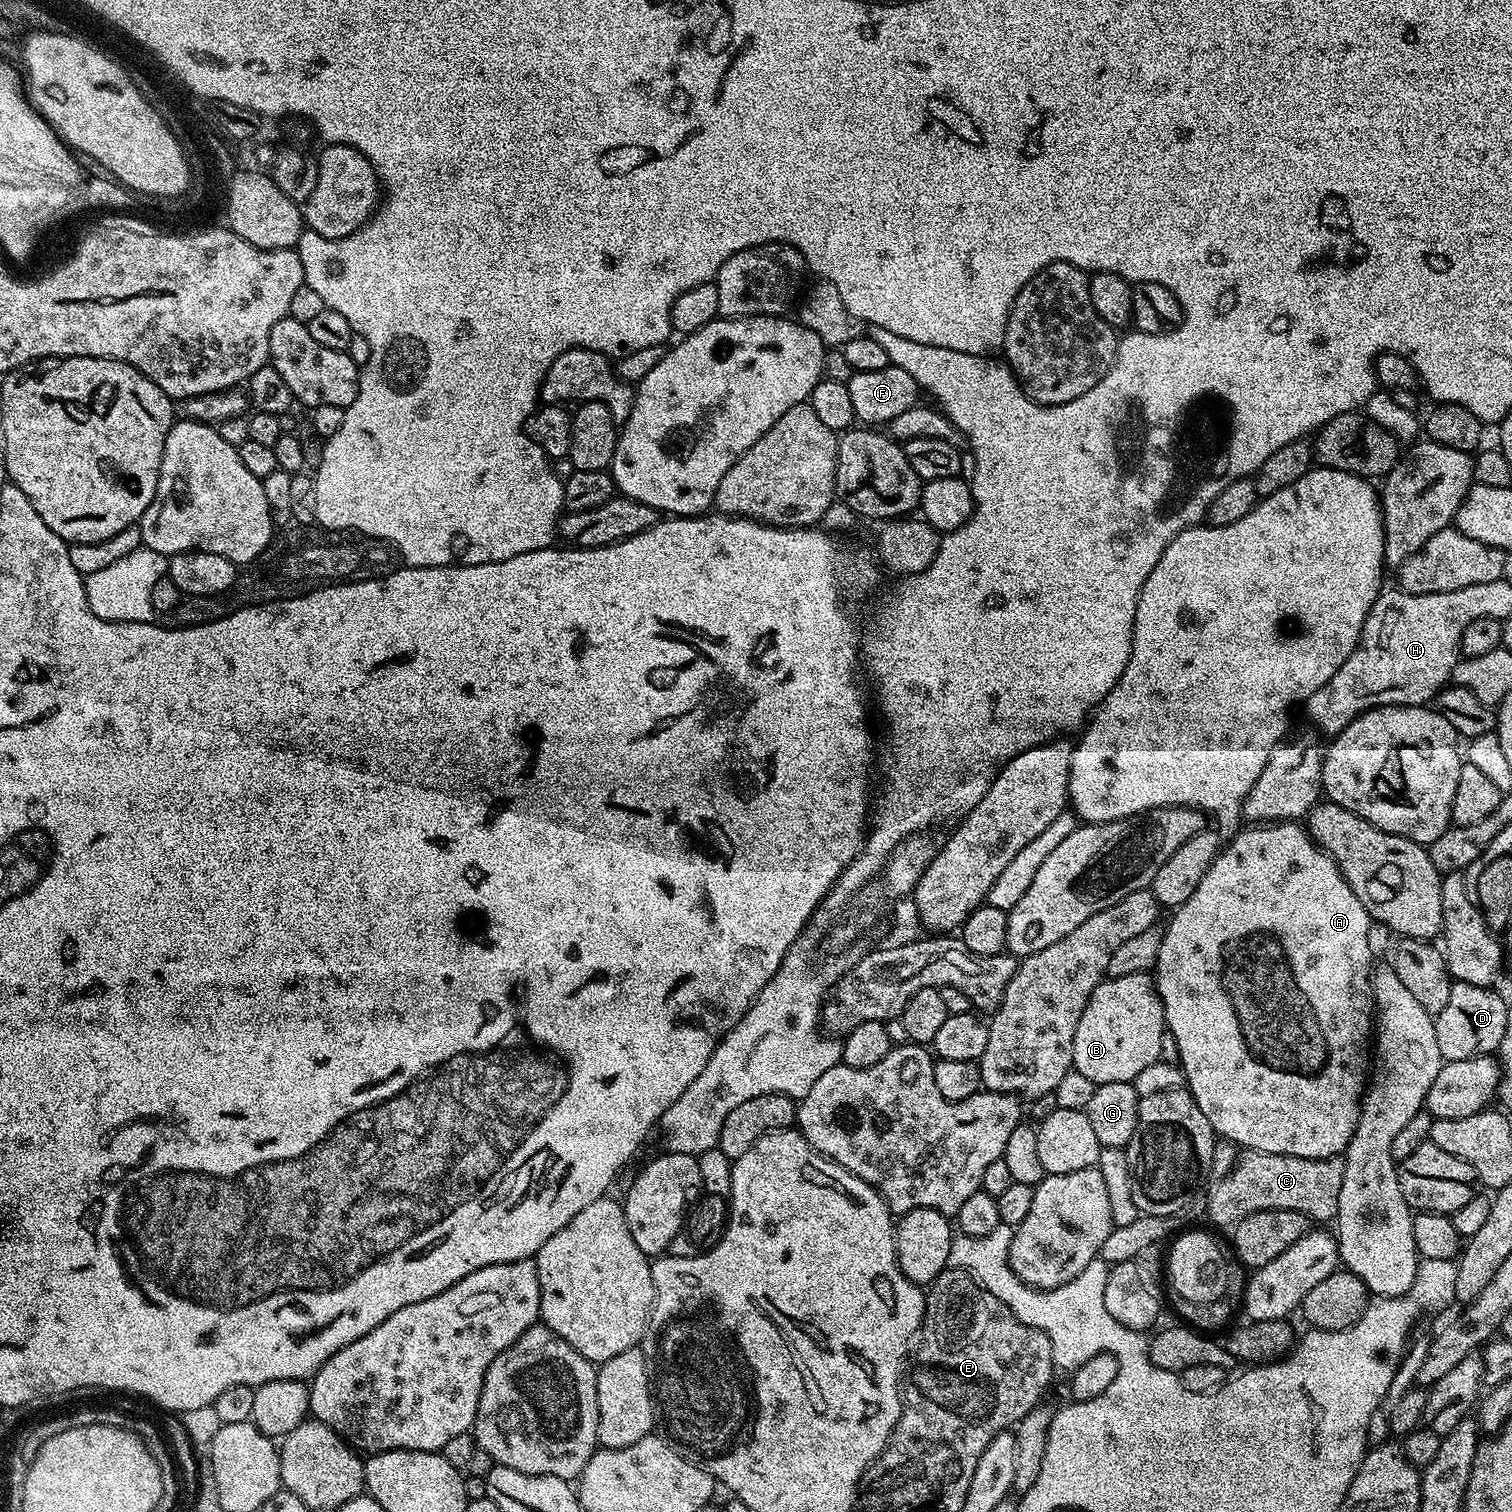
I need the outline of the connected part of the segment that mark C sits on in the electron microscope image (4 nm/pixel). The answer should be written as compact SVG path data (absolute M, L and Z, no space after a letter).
M1246 1150L1237 1157L1232 1170L1216 1182L1208 1200L1208 1214L1214 1223L1226 1228L1258 1210L1268 1209L1298 1210L1311 1221L1331 1221L1336 1217L1343 1173L1341 1157L1308 1159Z

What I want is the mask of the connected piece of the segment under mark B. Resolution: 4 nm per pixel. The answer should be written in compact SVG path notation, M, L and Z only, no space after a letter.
M1147 972L1126 974L1101 980L1090 994L1078 1030L1074 1030L1072 1067L1096 1085L1131 1082L1138 1073L1161 1059L1166 1044L1164 1007L1156 992L1156 981Z

